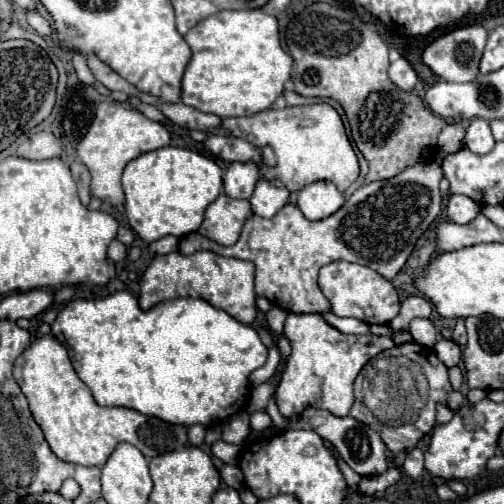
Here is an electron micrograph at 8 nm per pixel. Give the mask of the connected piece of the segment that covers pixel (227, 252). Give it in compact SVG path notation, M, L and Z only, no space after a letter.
M417 163L397 177L359 187L345 205L327 219L309 221L297 205L287 203L269 219L257 219L257 215L247 217L235 245L223 247L201 233L189 233L179 239L179 253L191 255L205 249L223 257L253 261L257 269L255 293L259 297L269 299L273 305L289 313L329 313L331 303L317 285L319 269L333 261L349 261L367 265L391 281L405 265L415 241L441 211L441 179L443 169L439 163Z

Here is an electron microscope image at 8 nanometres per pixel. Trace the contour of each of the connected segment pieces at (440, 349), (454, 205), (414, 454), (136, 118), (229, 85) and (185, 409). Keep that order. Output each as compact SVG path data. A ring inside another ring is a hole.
M441 339L437 341L437 345L433 347L433 351L437 353L437 357L447 365L447 367L455 367L461 361L461 349L457 347L457 343L449 341L449 339Z
M451 195L447 203L447 215L453 223L471 223L481 213L481 207L467 195Z
M411 449L407 451L407 457L405 457L405 463L403 463L403 471L417 479L423 475L423 453L419 449Z
M115 101L99 103L89 131L77 145L77 157L87 165L87 169L91 171L91 177L93 177L91 195L109 205L123 203L125 201L123 187L121 187L123 167L131 159L135 159L147 151L155 151L159 147L169 145L169 141L171 141L171 135L165 125L149 121L145 115L141 115L139 111L135 111L127 105L121 105Z
M261 9L219 11L195 25L187 35L193 57L183 75L181 101L203 113L251 117L267 111L291 79L293 57L279 43L279 23Z
M117 291L109 297L103 297L103 299L73 299L69 301L57 315L57 319L53 321L51 325L51 333L67 347L69 351L69 357L73 361L73 367L75 367L75 373L79 375L79 379L91 389L95 401L103 407L127 407L127 409L135 409L143 415L151 415L151 417L159 417L167 423L175 423L175 425L195 425L195 423L201 423L205 427L213 425L215 423L221 423L223 419L227 419L231 415L231 411L239 405L239 403L248 403L251 396L251 388L247 383L247 377L251 371L255 371L257 367L261 367L267 359L267 347L261 343L257 331L249 325L243 325L239 321L235 321L231 315L227 315L225 311L221 309L215 309L213 305L209 305L207 301L203 299L171 299L171 301L163 301L159 305L155 305L153 309L149 311L143 311L137 303L137 299L127 293L127 291Z

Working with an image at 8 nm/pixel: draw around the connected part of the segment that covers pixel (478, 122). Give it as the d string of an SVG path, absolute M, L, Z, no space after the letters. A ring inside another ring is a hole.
M473 119L465 133L465 145L475 155L485 155L495 147L495 139L491 133L491 127L485 119Z

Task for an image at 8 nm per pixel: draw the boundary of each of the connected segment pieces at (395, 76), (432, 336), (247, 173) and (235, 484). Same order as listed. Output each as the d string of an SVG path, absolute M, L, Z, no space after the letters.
M399 57L397 61L391 63L391 67L389 67L389 79L391 79L399 89L403 89L403 91L411 91L411 89L417 85L417 81L419 81L417 73L415 73L413 67L409 65L409 61L403 59L403 57Z
M413 319L409 323L409 333L413 335L415 343L425 347L433 347L437 341L437 331L429 319Z
M231 163L223 175L223 189L233 199L249 199L257 179L259 169L255 163Z
M223 465L219 469L219 473L221 473L221 479L225 481L225 485L229 485L233 489L241 489L243 487L243 473L241 473L239 467L235 467L235 465Z

